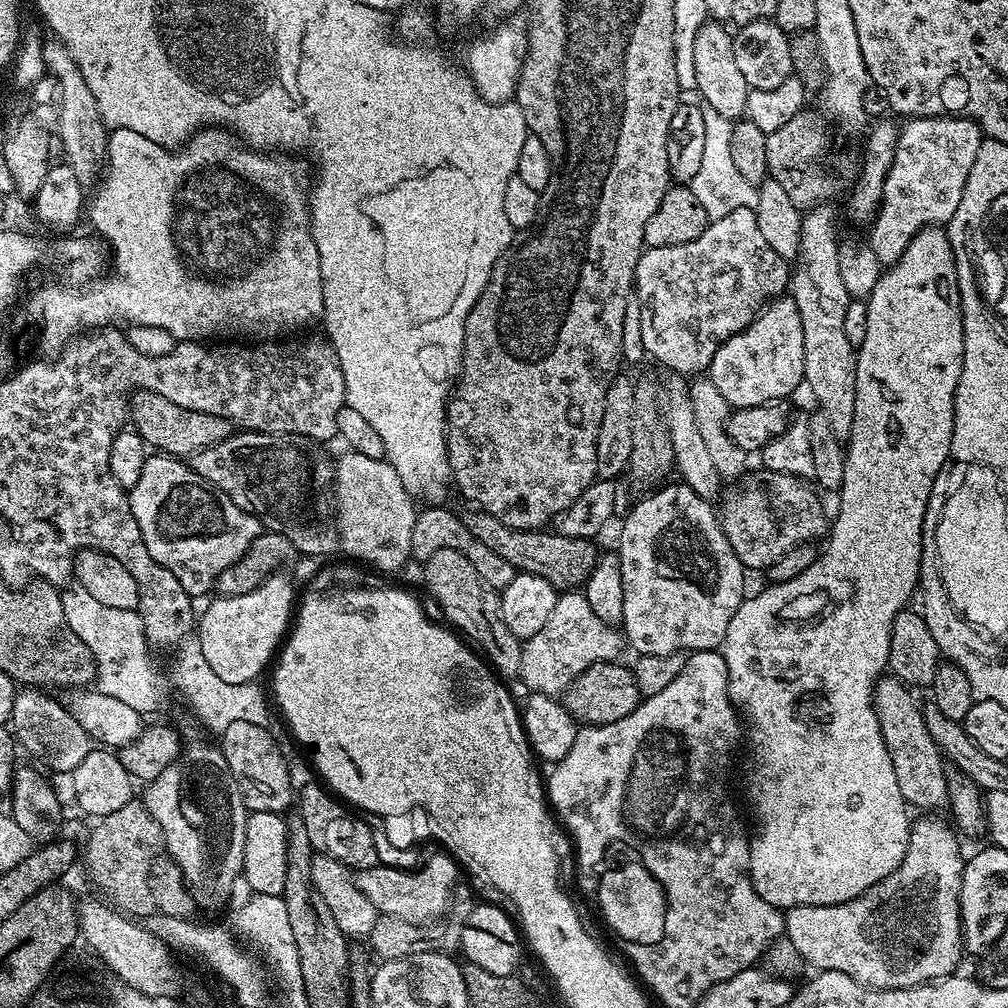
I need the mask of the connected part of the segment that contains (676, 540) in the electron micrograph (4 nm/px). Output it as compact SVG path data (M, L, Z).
M673 482L665 483L663 486L655 489L650 495L647 495L645 498L639 499L642 500L638 504L634 505L632 508L632 513L624 520L624 529L620 532L620 549L618 549L618 555L620 557L620 569L622 570L622 614L624 619L622 621L622 632L626 637L627 643L630 645L630 648L633 648L633 653L645 656L646 654L658 654L659 656L665 656L666 654L674 654L675 652L687 653L689 650L692 652L707 652L709 650L716 650L723 645L724 635L726 630L730 626L730 618L734 618L734 614L738 610L738 606L746 599L746 591L744 592L744 575L746 575L746 569L743 564L740 563L738 554L734 554L734 550L730 546L730 542L726 538L726 534L720 528L720 517L718 515L717 509L713 507L711 503L707 500L703 500L698 494L694 494L694 490L690 490L690 486L683 482Z

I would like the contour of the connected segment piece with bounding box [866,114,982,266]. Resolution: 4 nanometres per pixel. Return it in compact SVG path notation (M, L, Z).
M963 114L921 116L909 119L905 124L908 125L901 127L896 137L894 158L882 186L880 208L867 229L869 232L866 243L873 248L875 257L883 266L898 262L906 246L910 246L910 242L919 232L933 226L947 225L948 220L954 218L954 210L958 210L962 190L966 190L966 178L970 174L970 166L974 166L974 158L978 156L982 139L979 124Z

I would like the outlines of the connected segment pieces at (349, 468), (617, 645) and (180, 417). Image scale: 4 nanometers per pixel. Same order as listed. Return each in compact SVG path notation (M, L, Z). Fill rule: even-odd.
M345 451L341 460L337 459L334 464L334 528L338 533L338 548L342 553L353 556L353 561L361 560L380 572L392 572L395 568L403 566L412 556L410 546L410 533L414 531L417 505L414 506L414 497L402 486L402 478L389 464L387 459L366 458L366 454Z
M568 590L557 595L554 611L550 613L546 626L523 641L518 680L528 687L529 693L541 692L559 697L590 666L619 661L623 648L626 648L625 637L590 610L590 602L583 591Z
M136 390L130 396L130 424L142 437L149 449L166 456L187 458L195 452L206 450L227 436L233 435L234 425L226 418L214 414L202 414L198 410L186 410L174 406L168 398L162 398L157 392Z

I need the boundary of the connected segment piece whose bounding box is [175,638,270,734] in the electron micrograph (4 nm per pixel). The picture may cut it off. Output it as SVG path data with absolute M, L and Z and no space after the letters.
M189 638L179 645L176 656L176 688L184 695L186 703L192 707L192 712L209 728L213 734L219 734L226 730L226 726L230 726L230 722L254 722L254 726L262 726L268 728L268 704L270 708L270 700L264 692L259 688L259 683L251 684L231 684L230 682L222 682L222 678L218 678L218 674L214 674L214 670L210 670L210 662L206 662L206 658L202 654L202 646L199 639Z

